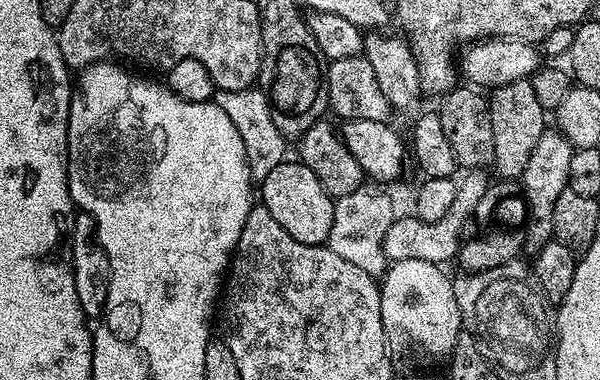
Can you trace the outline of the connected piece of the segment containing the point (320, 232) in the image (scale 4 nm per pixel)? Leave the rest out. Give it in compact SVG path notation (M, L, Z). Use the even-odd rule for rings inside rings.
M284 161L276 165L268 175L261 179L263 199L261 206L271 214L273 221L293 237L293 241L301 241L305 245L318 247L326 244L331 226L335 220L335 200L325 193L323 180L313 173L302 161Z

